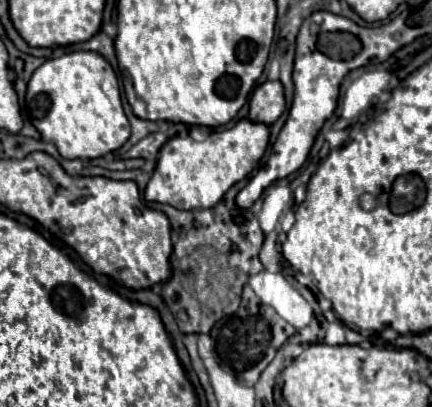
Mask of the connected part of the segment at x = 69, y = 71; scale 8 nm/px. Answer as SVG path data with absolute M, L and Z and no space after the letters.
M70 52L60 58L46 60L30 78L28 94L26 94L26 110L30 122L40 130L44 140L56 144L58 152L64 158L98 158L108 152L118 150L130 136L130 122L124 114L120 88L116 72L112 70L110 62L100 56L98 52Z

